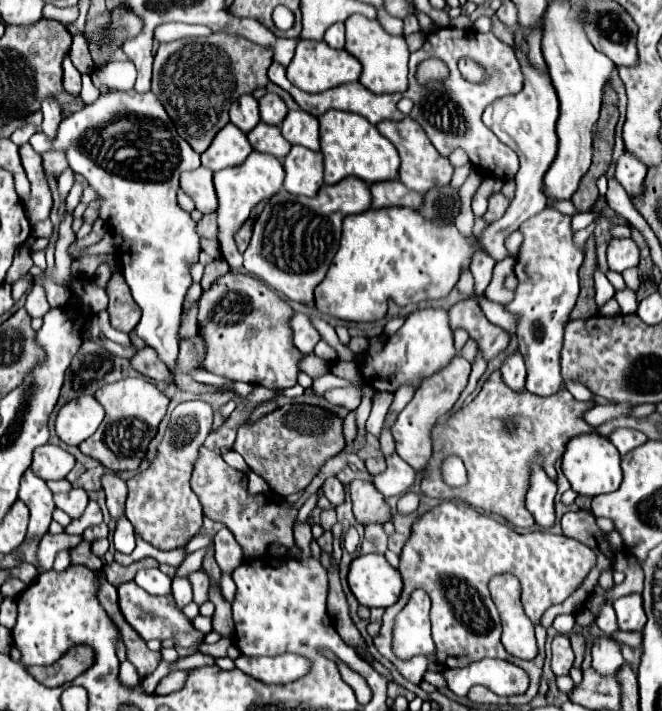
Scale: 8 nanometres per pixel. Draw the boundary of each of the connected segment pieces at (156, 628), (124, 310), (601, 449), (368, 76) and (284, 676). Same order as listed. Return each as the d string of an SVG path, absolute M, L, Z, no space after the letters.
M124 582L118 586L118 596L120 596L120 610L128 624L144 638L144 640L166 640L174 638L176 646L198 646L202 644L204 634L192 628L192 622L182 614L180 608L176 608L176 602L172 596L152 596L146 590L142 590L136 582Z
M114 272L112 278L106 284L106 292L110 296L108 304L108 314L110 314L110 324L112 328L120 332L130 332L138 320L140 320L140 308L130 296L130 288L124 282L120 272Z
M580 434L574 436L566 444L566 452L562 456L562 472L572 484L572 490L586 496L598 496L608 494L612 490L618 490L622 482L622 470L620 470L620 452L614 448L614 444L598 434Z
M354 14L346 20L346 50L356 56L362 64L360 84L364 84L374 94L394 94L406 92L408 88L408 46L404 36L388 34L378 20L368 20L360 14Z
M280 654L280 656L238 656L234 660L236 668L242 672L254 676L256 680L262 680L266 684L288 684L298 680L300 676L306 676L312 668L312 662L306 656L300 654Z

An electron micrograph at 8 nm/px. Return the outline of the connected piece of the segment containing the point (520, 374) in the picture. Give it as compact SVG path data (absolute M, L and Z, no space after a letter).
M516 350L514 354L510 354L504 364L502 364L502 378L504 382L512 388L512 390L524 390L524 380L526 380L526 364L522 354Z

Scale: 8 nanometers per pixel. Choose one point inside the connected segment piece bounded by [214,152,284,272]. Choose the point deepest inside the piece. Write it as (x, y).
(260, 176)

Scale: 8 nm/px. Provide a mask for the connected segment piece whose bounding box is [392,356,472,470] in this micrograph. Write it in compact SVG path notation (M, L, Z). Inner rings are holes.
M456 356L436 376L424 380L422 386L416 390L412 402L398 414L398 418L392 426L392 436L394 436L394 442L396 442L396 454L404 462L408 462L414 470L424 470L424 466L428 464L428 460L432 456L432 436L430 436L430 432L432 432L436 420L444 414L448 414L452 410L452 406L456 404L458 396L462 394L462 390L468 384L470 368L472 368L472 364L466 358Z

